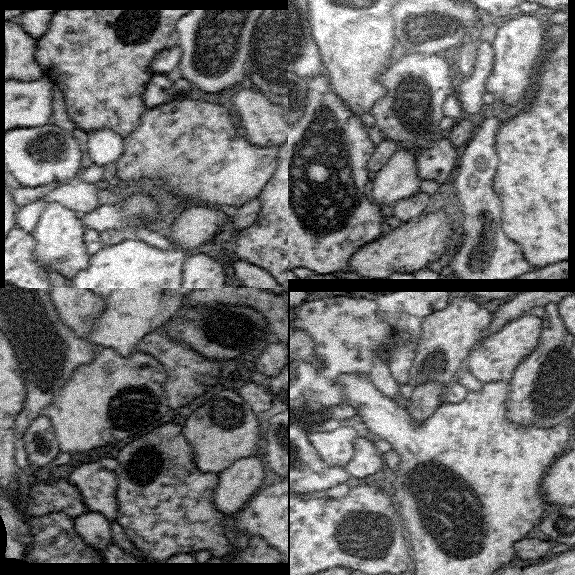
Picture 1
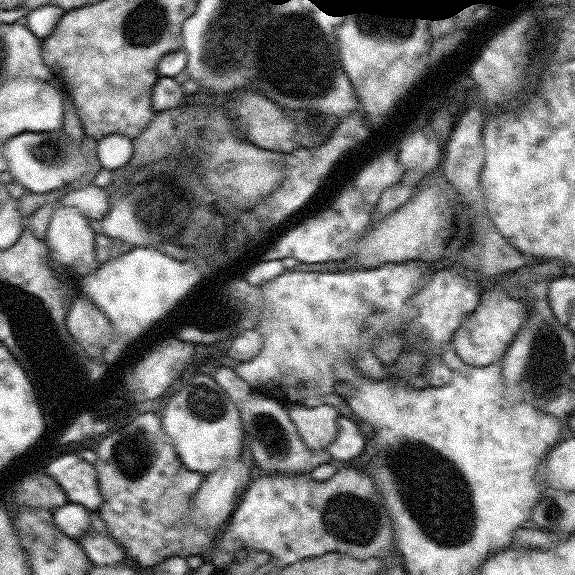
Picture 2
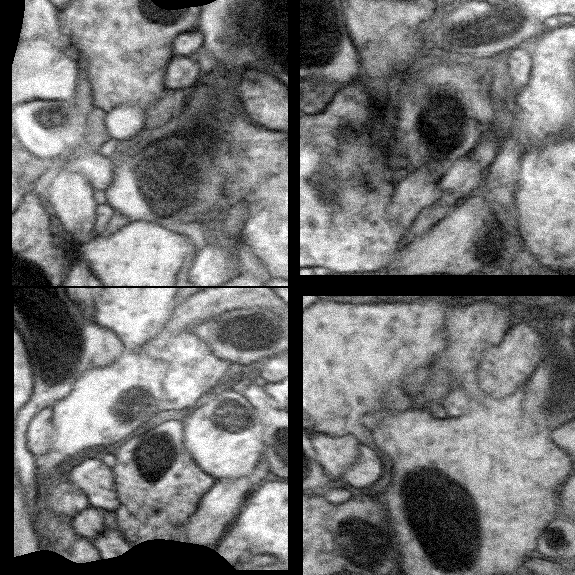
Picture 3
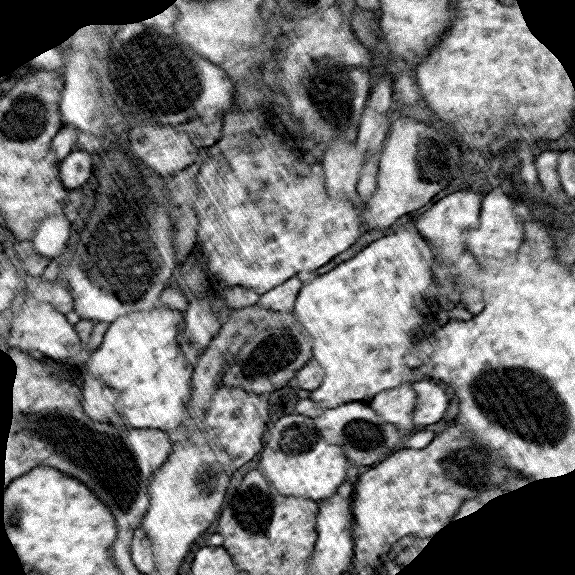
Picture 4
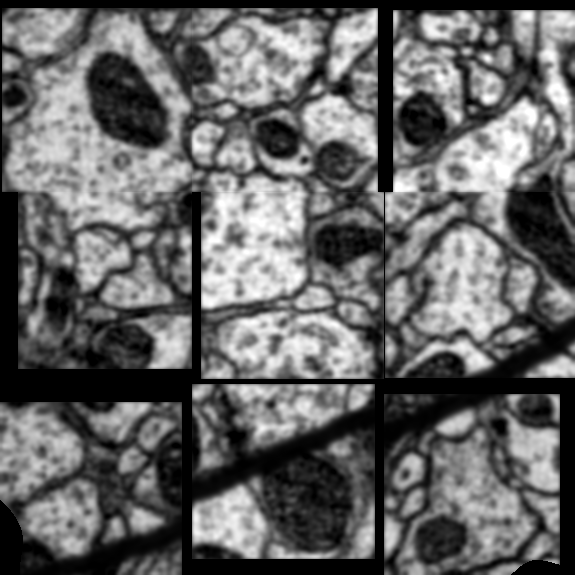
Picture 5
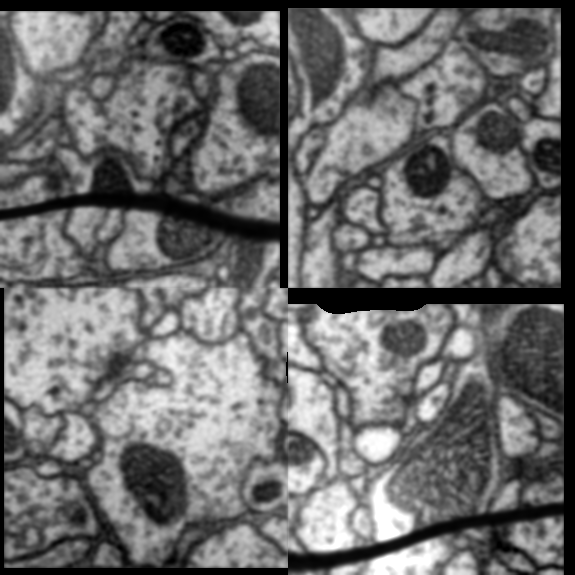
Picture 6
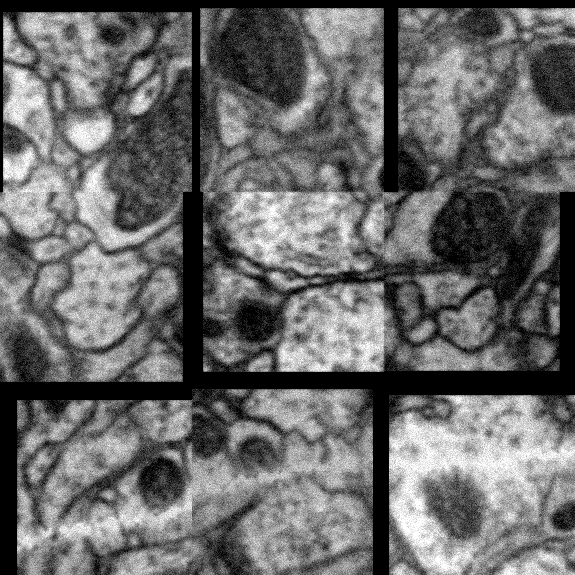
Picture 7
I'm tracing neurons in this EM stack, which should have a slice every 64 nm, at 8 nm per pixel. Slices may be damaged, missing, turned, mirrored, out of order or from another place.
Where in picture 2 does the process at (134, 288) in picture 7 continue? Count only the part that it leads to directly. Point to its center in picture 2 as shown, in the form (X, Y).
(144, 298)

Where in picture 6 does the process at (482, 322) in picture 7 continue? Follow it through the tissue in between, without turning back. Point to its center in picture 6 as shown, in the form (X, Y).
(217, 316)

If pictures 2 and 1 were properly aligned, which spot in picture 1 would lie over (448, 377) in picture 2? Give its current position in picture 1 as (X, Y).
(461, 393)

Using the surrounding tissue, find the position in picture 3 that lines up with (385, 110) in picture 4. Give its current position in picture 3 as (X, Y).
(476, 174)

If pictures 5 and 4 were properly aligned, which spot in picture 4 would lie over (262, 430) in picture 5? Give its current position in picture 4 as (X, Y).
(262, 155)

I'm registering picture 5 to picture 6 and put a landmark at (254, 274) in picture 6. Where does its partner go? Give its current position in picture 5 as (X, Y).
(49, 307)

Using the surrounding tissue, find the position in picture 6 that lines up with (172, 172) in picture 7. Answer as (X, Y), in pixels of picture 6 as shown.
(458, 479)

